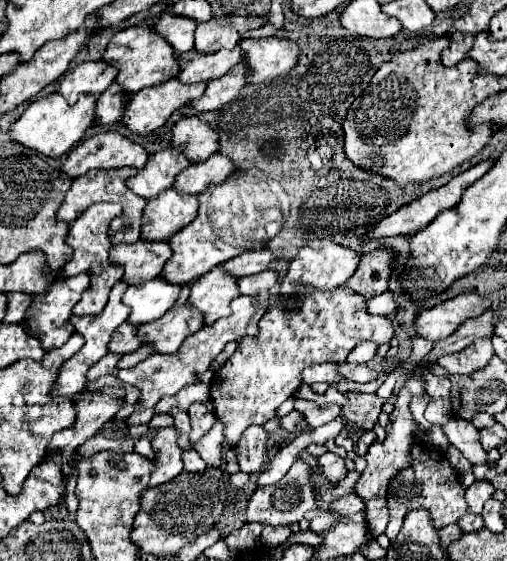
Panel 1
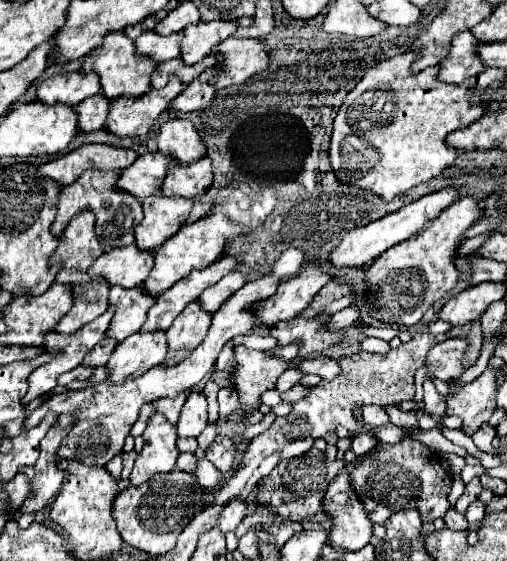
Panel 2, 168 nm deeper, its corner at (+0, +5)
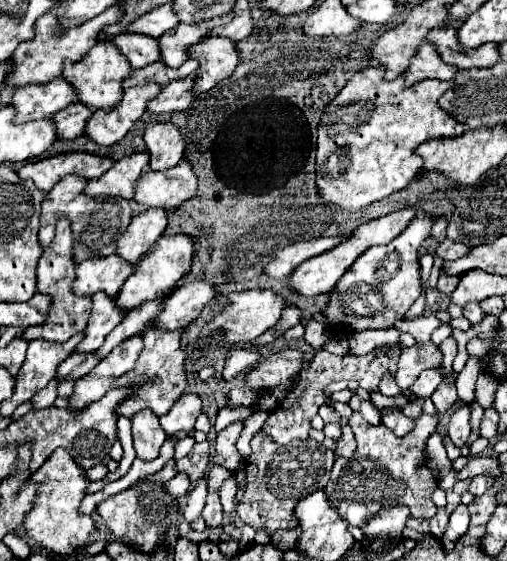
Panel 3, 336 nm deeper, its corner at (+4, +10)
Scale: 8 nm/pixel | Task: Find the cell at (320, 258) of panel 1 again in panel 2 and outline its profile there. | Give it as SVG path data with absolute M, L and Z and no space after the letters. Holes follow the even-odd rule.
M309 263L295 277L283 281L273 297L253 303L251 311L261 327L275 327L279 321L297 317L329 281L329 275L325 275L317 265Z

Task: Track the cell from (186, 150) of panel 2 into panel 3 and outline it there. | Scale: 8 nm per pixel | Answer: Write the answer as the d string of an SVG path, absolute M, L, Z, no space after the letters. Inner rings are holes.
M157 122L143 134L147 152L151 154L151 170L169 170L177 166L187 152L187 142L173 122Z

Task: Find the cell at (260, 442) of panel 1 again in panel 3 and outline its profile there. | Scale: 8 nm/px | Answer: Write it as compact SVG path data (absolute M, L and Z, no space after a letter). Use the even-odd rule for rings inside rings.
M199 442L193 446L193 450L177 460L177 470L179 472L185 472L193 484L199 482L199 478L205 478L207 476L207 466L209 466L209 460L211 460L211 446L209 442Z

